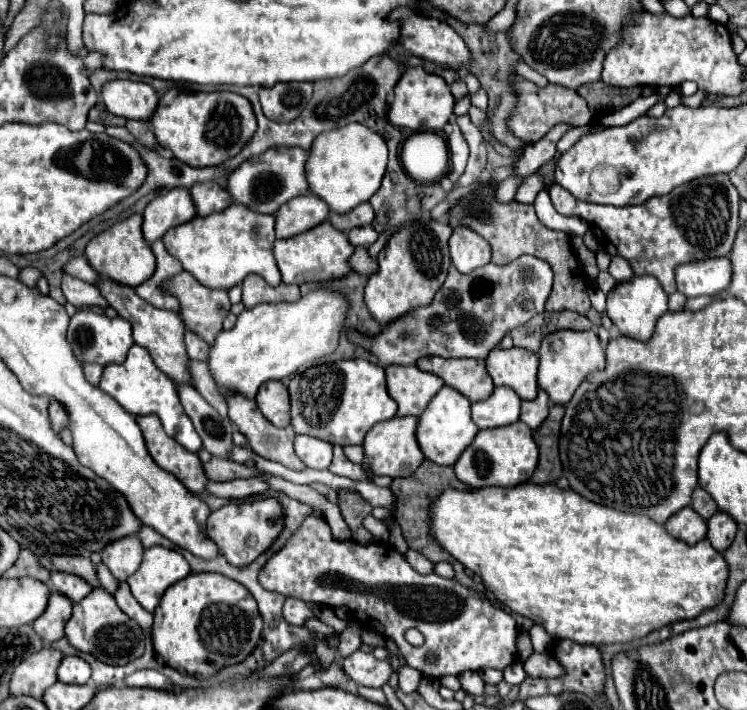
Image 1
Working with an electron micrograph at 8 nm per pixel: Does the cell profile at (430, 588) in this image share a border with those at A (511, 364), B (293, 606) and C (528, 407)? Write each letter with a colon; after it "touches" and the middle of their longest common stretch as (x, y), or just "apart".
A: apart
B: touches (298, 598)
C: apart

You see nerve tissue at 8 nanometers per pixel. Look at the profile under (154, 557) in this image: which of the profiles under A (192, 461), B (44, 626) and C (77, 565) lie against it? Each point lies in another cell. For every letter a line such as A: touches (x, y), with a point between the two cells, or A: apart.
A: apart
B: apart
C: apart

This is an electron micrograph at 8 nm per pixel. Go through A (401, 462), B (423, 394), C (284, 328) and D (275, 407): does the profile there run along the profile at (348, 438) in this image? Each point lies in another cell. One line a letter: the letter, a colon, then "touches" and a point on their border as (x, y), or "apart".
A: touches (376, 424)
B: touches (389, 393)
C: touches (298, 371)
D: touches (290, 402)

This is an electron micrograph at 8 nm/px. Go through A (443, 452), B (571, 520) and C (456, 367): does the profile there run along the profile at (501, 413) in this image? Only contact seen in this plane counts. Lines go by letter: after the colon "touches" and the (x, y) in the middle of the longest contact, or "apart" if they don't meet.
A: touches (472, 418)
B: apart
C: touches (486, 398)

